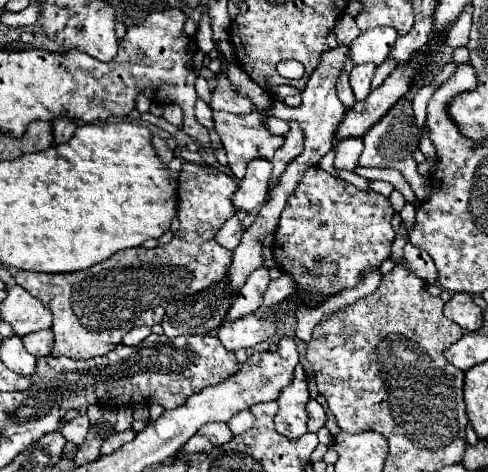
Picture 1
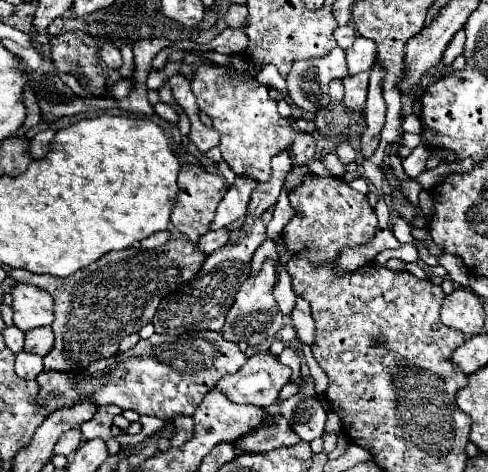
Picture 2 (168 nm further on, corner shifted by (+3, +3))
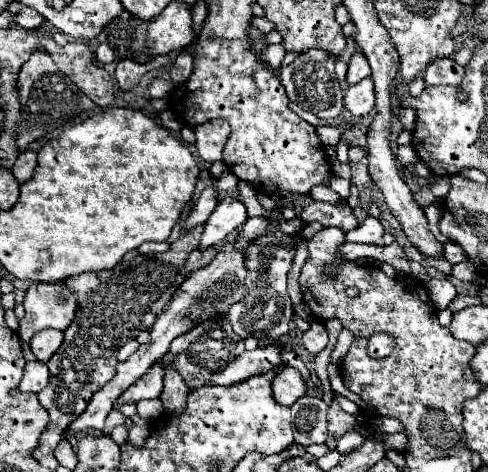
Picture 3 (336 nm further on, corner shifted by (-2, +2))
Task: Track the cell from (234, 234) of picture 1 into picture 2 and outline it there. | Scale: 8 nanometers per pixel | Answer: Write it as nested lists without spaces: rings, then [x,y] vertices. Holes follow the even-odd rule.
[[[220,228],[218,232],[206,232],[200,240],[198,240],[198,250],[204,254],[214,252],[216,248],[220,248],[222,244],[226,244],[226,236],[228,236],[228,228]]]

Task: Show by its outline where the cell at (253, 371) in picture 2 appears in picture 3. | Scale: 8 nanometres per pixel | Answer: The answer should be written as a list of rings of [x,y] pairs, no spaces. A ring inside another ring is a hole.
[[[285,365],[275,377],[273,377],[273,383],[271,383],[271,391],[273,391],[273,397],[279,405],[293,405],[299,397],[305,395],[305,383],[301,381],[301,375],[297,369]]]

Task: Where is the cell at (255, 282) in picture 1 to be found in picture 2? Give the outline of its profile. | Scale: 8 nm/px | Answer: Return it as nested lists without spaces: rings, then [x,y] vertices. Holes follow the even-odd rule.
[[[266,240],[266,244],[262,244],[262,246],[256,250],[254,258],[252,258],[252,272],[258,272],[258,268],[262,266],[262,260],[266,260],[266,258],[270,258],[270,256],[278,256],[278,250],[276,250],[276,246],[274,246],[272,240]]]

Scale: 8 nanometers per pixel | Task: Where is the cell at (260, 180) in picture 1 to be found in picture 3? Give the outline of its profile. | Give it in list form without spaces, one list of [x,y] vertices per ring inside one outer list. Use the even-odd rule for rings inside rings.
[[[227,195],[225,199],[219,201],[215,211],[207,219],[199,249],[207,249],[211,245],[217,245],[217,243],[225,241],[229,233],[233,233],[239,225],[245,223],[245,219],[247,219],[245,205],[239,199]]]

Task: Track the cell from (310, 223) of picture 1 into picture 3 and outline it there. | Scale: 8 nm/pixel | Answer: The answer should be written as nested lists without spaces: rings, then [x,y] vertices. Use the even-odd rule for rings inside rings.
[[[309,201],[303,209],[299,219],[305,225],[321,223],[323,227],[339,227],[345,233],[359,227],[359,221],[355,217],[355,211],[349,207],[347,201],[341,203],[323,203],[323,201]]]

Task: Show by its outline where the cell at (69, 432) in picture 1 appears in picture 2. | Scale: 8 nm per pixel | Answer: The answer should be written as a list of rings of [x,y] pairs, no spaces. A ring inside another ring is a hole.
[[[80,430],[64,432],[64,434],[60,436],[60,440],[56,442],[54,452],[56,452],[56,454],[62,454],[62,456],[70,456],[72,452],[78,450],[80,442],[82,442],[82,434],[80,434]]]

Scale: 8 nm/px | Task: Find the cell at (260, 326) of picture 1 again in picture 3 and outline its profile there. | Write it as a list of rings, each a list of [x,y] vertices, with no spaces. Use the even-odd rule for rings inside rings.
[[[273,235],[259,237],[247,247],[247,269],[249,269],[245,281],[247,293],[239,303],[231,305],[227,313],[227,319],[239,337],[243,339],[255,337],[259,345],[269,345],[287,335],[293,317],[293,305],[285,291],[285,281],[291,269],[291,261],[293,261],[293,251],[285,249]]]

